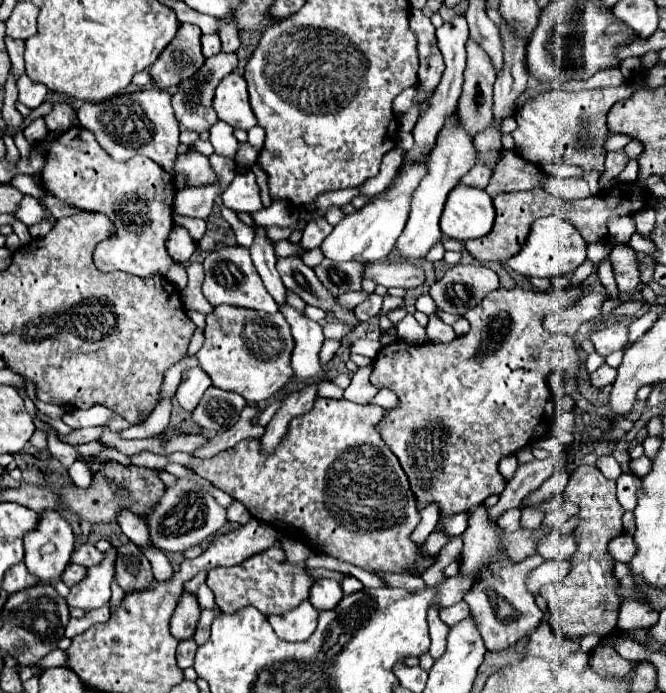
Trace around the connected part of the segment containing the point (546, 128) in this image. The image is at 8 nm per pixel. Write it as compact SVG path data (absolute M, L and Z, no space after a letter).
M624 83L616 89L592 89L580 93L564 93L564 91L548 91L530 99L522 107L516 109L516 131L514 137L514 153L522 159L544 167L548 163L568 163L578 165L584 173L596 169L600 175L604 171L604 139L608 137L606 113L610 107L626 99L632 93L634 83Z

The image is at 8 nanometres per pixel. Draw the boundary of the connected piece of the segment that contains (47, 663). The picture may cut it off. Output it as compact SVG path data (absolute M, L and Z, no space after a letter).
M62 649L52 651L52 655L44 657L44 667L66 667L68 655Z

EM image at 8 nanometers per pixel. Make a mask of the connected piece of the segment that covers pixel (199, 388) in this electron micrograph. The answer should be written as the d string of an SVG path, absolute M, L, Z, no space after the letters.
M194 367L194 369L188 369L182 373L182 381L178 385L178 391L176 391L176 399L178 403L186 409L186 411L194 411L194 407L198 405L200 397L204 395L204 391L210 387L210 377L200 369L200 367Z

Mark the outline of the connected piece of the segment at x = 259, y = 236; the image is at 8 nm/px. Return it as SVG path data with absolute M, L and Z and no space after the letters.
M258 227L256 229L256 237L254 237L254 243L250 247L250 253L252 253L252 261L268 289L268 293L278 301L278 303L284 303L286 301L286 287L282 285L280 281L280 275L276 271L276 255L274 255L274 243L272 239L266 235L266 229L264 227Z

